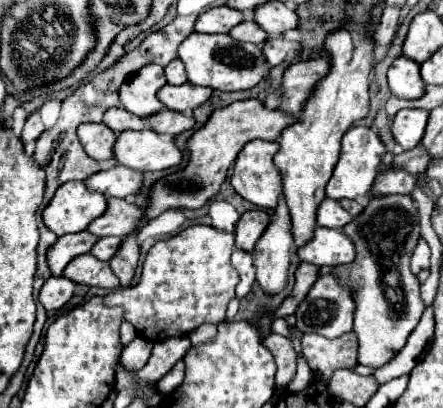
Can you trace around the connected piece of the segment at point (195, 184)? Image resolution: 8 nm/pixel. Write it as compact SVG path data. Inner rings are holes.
M259 99L235 101L225 109L213 111L205 127L197 129L189 139L189 155L191 155L189 165L153 185L151 203L145 209L147 219L153 219L167 209L201 209L209 199L213 199L219 193L219 187L227 179L227 171L231 163L237 159L245 143L253 139L277 141L281 131L295 121L297 117L281 109L267 109Z

